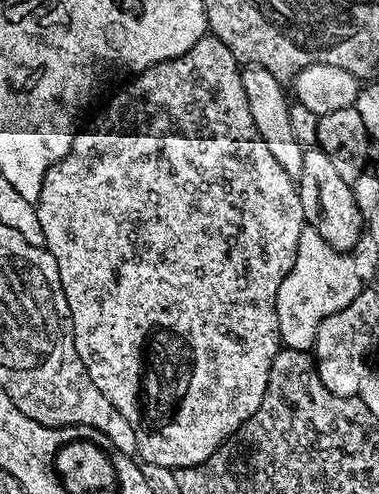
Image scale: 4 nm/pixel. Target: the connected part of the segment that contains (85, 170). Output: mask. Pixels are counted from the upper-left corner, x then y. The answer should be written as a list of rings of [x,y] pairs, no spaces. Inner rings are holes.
[[[212,35],[200,37],[195,43],[195,47],[188,49],[182,57],[176,57],[170,61],[153,65],[149,69],[140,70],[134,76],[137,77],[134,81],[127,82],[106,103],[105,110],[94,119],[93,126],[90,129],[82,128],[76,134],[67,155],[63,155],[63,159],[59,159],[59,163],[52,165],[47,171],[47,175],[43,175],[39,199],[35,203],[39,215],[39,227],[43,231],[43,239],[45,240],[44,248],[48,249],[49,254],[57,261],[59,279],[63,283],[63,295],[67,299],[67,307],[71,311],[75,351],[79,351],[79,359],[83,359],[83,367],[87,371],[87,375],[91,375],[95,387],[99,387],[99,391],[103,391],[103,395],[117,408],[119,415],[123,415],[123,419],[127,419],[127,423],[131,423],[131,427],[135,431],[137,453],[140,460],[147,465],[167,467],[174,471],[203,463],[260,407],[261,400],[264,399],[267,391],[269,369],[273,366],[273,360],[278,349],[282,348],[281,336],[279,335],[279,319],[277,318],[279,283],[283,283],[283,279],[289,274],[295,263],[295,251],[299,247],[299,235],[301,230],[306,228],[303,203],[297,194],[297,181],[289,177],[287,171],[283,171],[283,167],[279,167],[278,161],[271,156],[271,151],[267,151],[267,143],[263,143],[263,139],[257,134],[257,128],[251,119],[251,107],[247,107],[247,91],[243,87],[241,71],[242,66],[239,64],[237,57],[231,55],[227,43],[223,43],[219,38]]]

